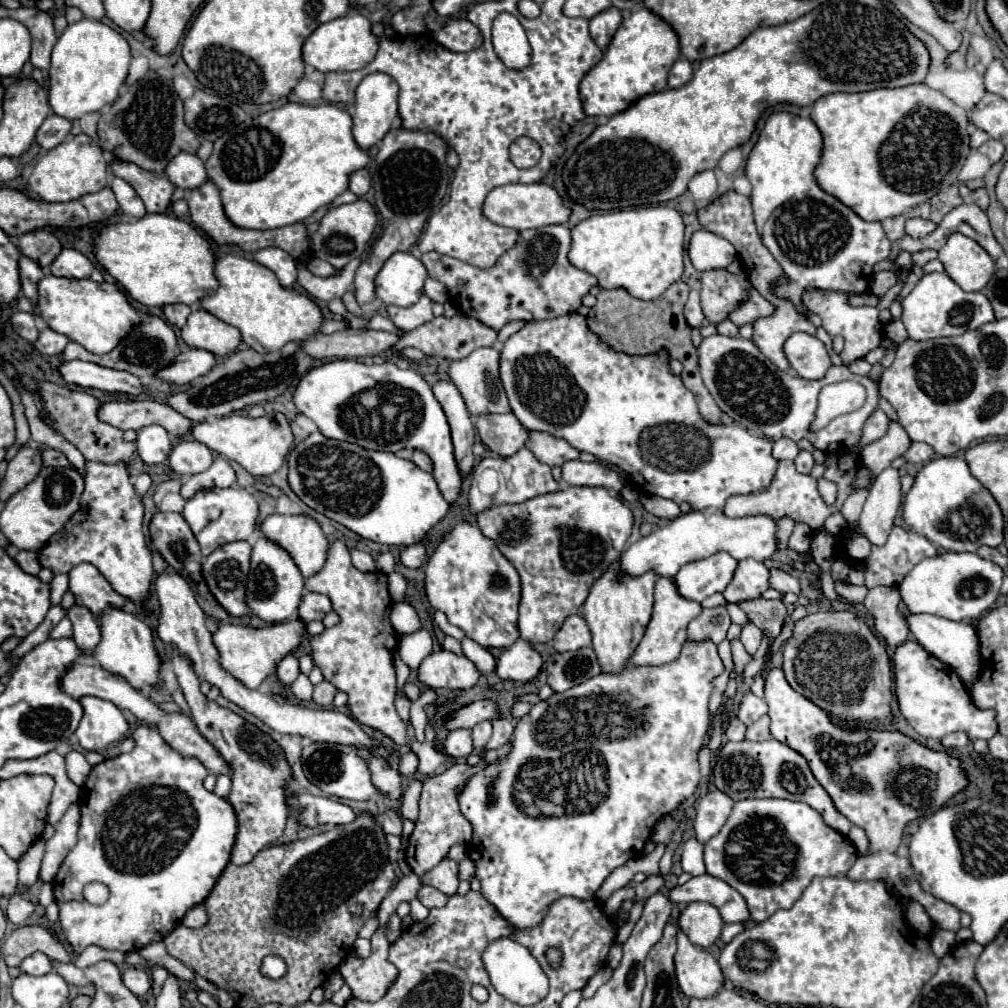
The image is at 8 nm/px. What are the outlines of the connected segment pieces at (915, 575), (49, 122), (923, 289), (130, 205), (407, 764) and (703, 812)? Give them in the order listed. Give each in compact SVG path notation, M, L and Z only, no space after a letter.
M940 553L920 561L898 585L898 591L912 613L930 613L952 621L968 621L990 607L1000 597L1004 571L976 553Z
M50 115L40 125L40 129L36 133L36 143L48 151L48 149L56 147L58 143L62 143L68 137L70 127L72 127L72 123L68 119L58 117L58 115Z
M928 273L904 297L900 319L910 339L928 341L928 339L938 339L938 337L962 335L970 329L978 329L980 325L994 321L996 317L984 293L968 293L960 289L946 273Z
M114 177L110 189L114 191L116 201L118 201L120 209L122 209L126 215L136 217L136 219L140 219L140 217L146 215L146 207L144 207L144 203L142 203L142 199L138 197L138 193L136 193L124 179Z
M408 751L404 755L404 761L400 761L400 773L402 775L414 775L418 771L418 755L414 751Z
M718 789L708 791L698 801L694 829L696 829L696 839L700 843L706 843L710 837L714 837L724 827L728 815L732 811L732 805L734 805L734 801Z

